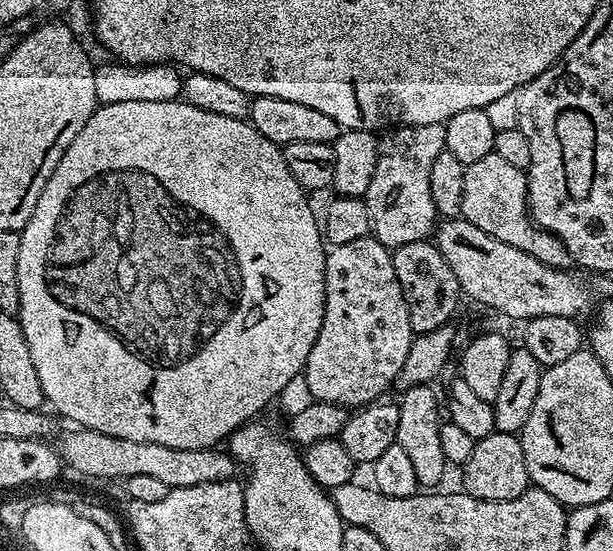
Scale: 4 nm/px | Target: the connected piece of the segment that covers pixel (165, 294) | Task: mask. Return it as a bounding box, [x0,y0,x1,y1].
[19,100,326,450]

